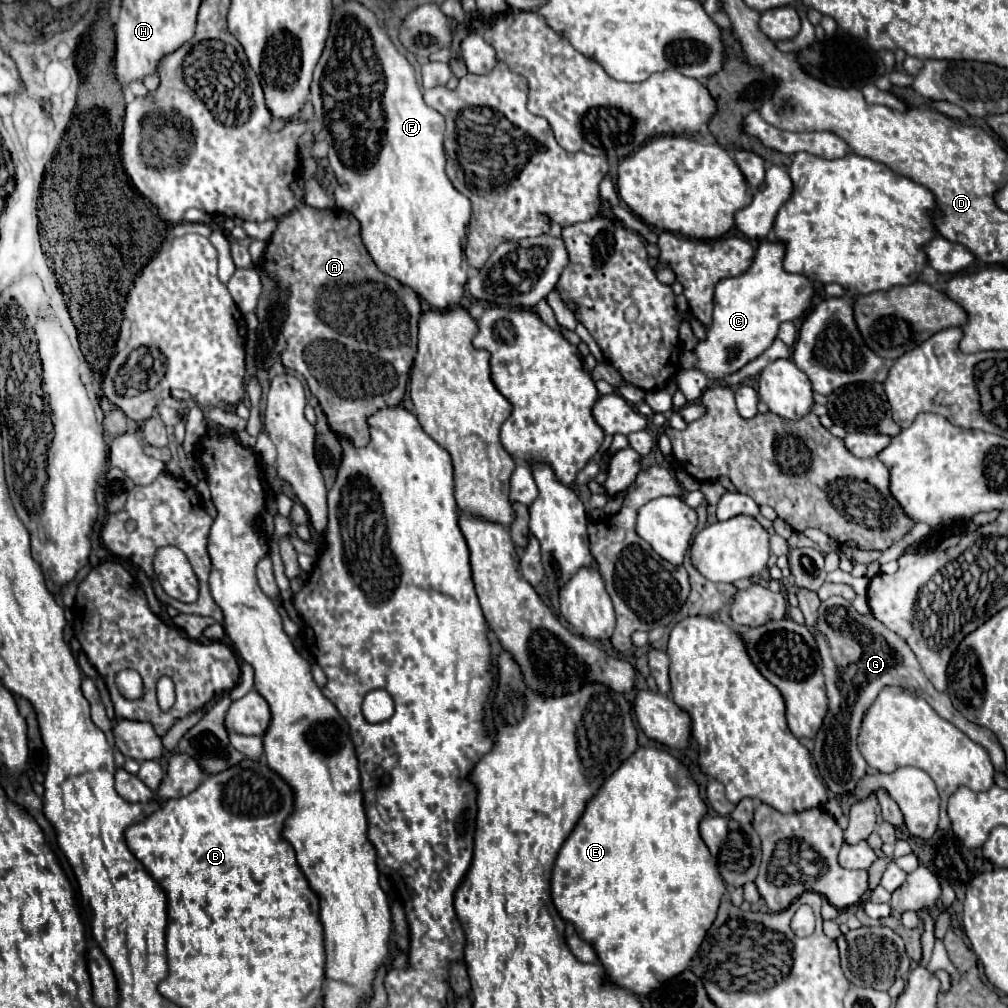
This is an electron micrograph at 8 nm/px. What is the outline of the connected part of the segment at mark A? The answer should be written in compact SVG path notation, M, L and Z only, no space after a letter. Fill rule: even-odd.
M301 204L297 206L293 212L285 214L281 220L279 220L279 226L277 230L273 232L269 244L267 244L267 250L265 250L265 256L263 256L263 262L261 266L273 276L273 258L283 258L283 274L281 278L285 282L289 282L289 314L287 314L287 320L283 324L283 336L287 340L287 348L283 350L281 354L281 362L287 370L291 372L297 372L301 374L305 380L307 380L307 386L309 390L317 396L319 400L319 406L323 408L325 416L327 416L327 422L331 426L331 430L339 436L339 438L347 438L353 442L353 446L367 446L369 444L369 416L383 410L383 408L395 408L403 402L405 398L405 388L407 388L407 380L409 380L409 370L413 366L413 358L417 354L417 332L419 332L419 318L421 318L421 302L419 302L419 296L409 288L409 286L403 286L401 282L397 282L395 278L383 274L375 262L371 260L371 256L367 254L363 242L361 242L361 236L359 236L359 222L353 214L345 212L345 210L317 210L317 208L311 208L307 204Z

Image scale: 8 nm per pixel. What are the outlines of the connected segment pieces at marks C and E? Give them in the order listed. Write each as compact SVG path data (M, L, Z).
M761 242L761 246L757 248L757 254L755 254L755 260L745 274L741 274L739 278L725 278L717 284L715 310L713 310L711 324L707 328L707 336L705 336L705 340L699 340L691 352L680 355L680 365L683 368L697 368L709 380L721 380L725 376L731 376L731 374L739 372L743 366L747 366L751 360L755 360L763 350L767 350L767 346L771 346L781 322L795 320L795 318L803 316L803 312L809 308L809 302L813 298L813 284L803 274L785 272L783 256L785 256L783 244Z
M649 746L647 748L637 748L637 752L627 758L627 762L623 762L623 766L619 766L619 770L615 770L607 778L607 782L599 788L599 792L589 800L579 824L575 826L571 836L561 846L557 862L553 866L551 898L553 898L553 904L559 912L559 916L565 922L571 922L575 926L579 938L593 946L593 950L597 952L599 964L605 968L605 978L611 984L615 984L619 988L625 988L625 990L629 990L637 996L649 996L663 982L667 982L675 976L679 976L681 972L689 970L691 960L699 952L701 942L703 942L707 930L711 928L711 924L717 916L721 896L725 894L725 882L719 878L719 872L715 870L715 864L711 862L709 850L699 836L699 822L705 814L707 814L707 806L699 796L699 786L691 780L689 770L677 758L673 758L665 750L657 750L657 748L649 748Z

